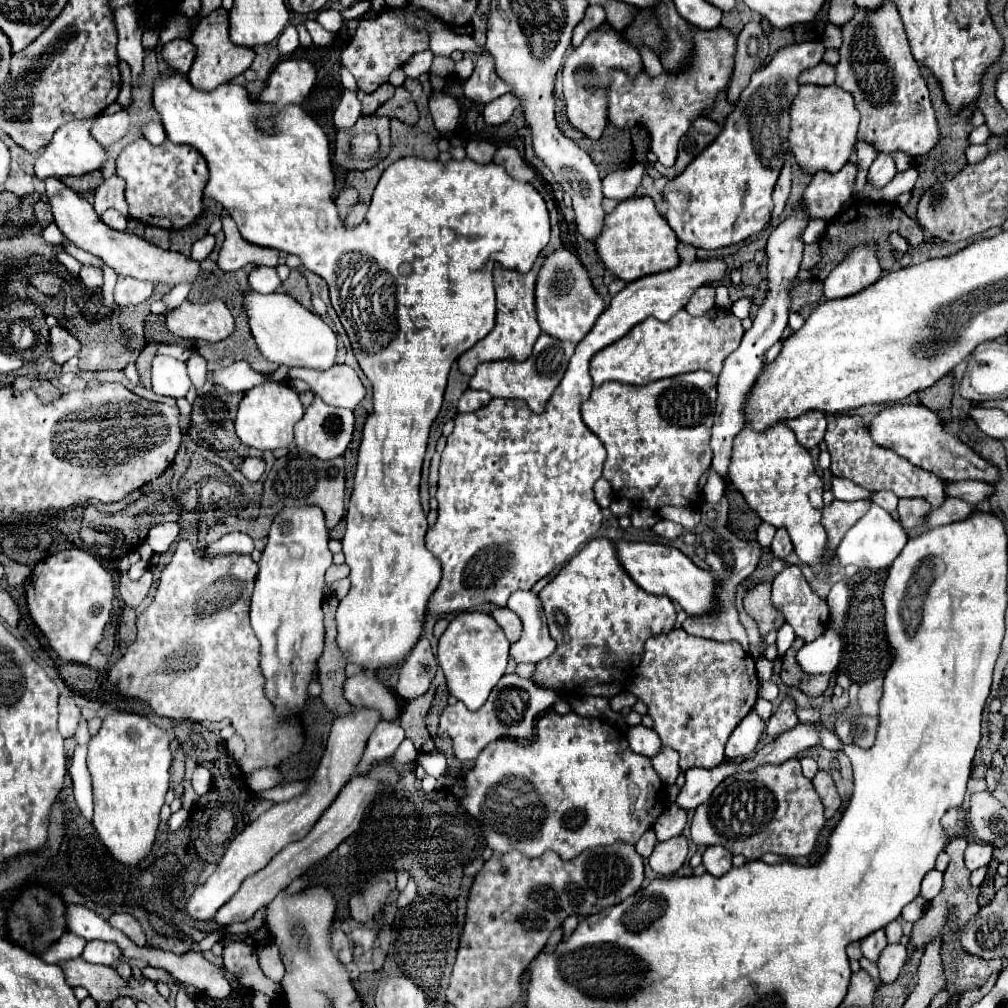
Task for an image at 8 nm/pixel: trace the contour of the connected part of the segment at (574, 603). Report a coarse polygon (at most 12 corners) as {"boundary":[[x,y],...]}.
{"boundary":[[589,541],[541,589],[535,683],[615,697],[675,607]]}

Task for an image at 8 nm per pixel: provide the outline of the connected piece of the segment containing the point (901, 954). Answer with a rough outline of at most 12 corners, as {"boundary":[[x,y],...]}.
{"boundary":[[887,945],[877,961],[879,983],[899,977],[907,947]]}

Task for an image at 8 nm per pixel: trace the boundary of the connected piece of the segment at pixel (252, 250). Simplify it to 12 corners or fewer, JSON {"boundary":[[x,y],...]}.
{"boundary":[[222,217],[225,235],[219,267],[279,263],[279,251],[241,237],[231,217]]}

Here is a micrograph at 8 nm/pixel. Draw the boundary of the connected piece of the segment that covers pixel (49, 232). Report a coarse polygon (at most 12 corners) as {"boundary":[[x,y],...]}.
{"boundary":[[55,222],[43,231],[47,243],[61,244],[64,235]]}

